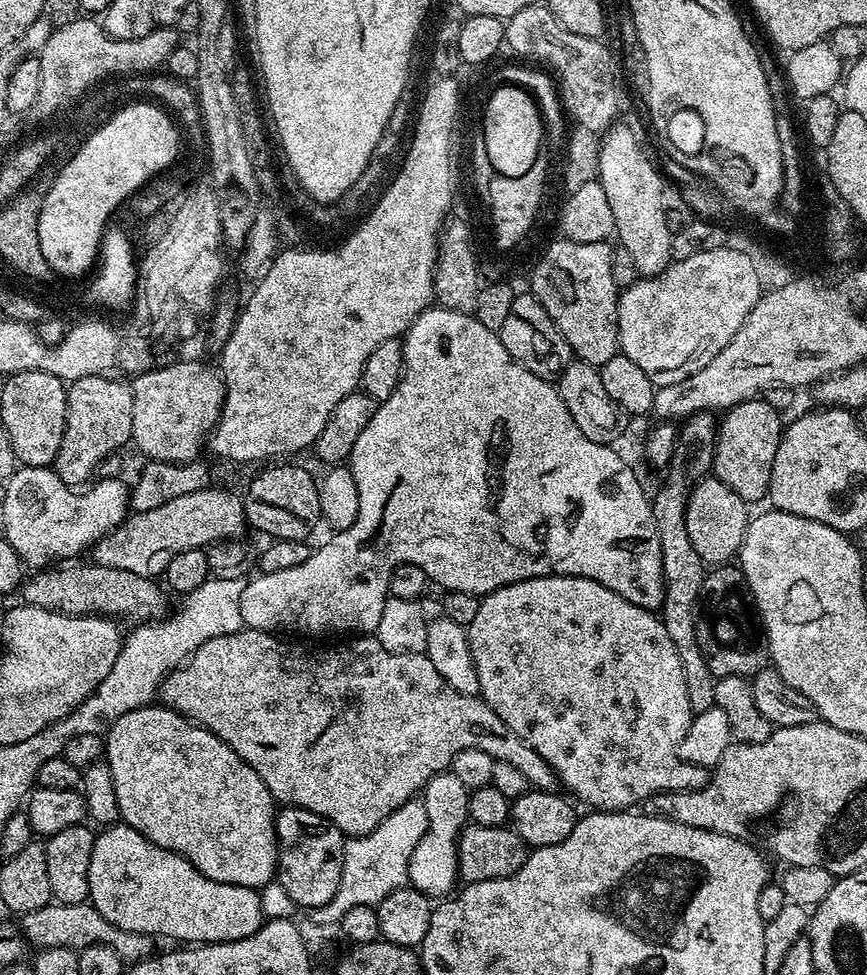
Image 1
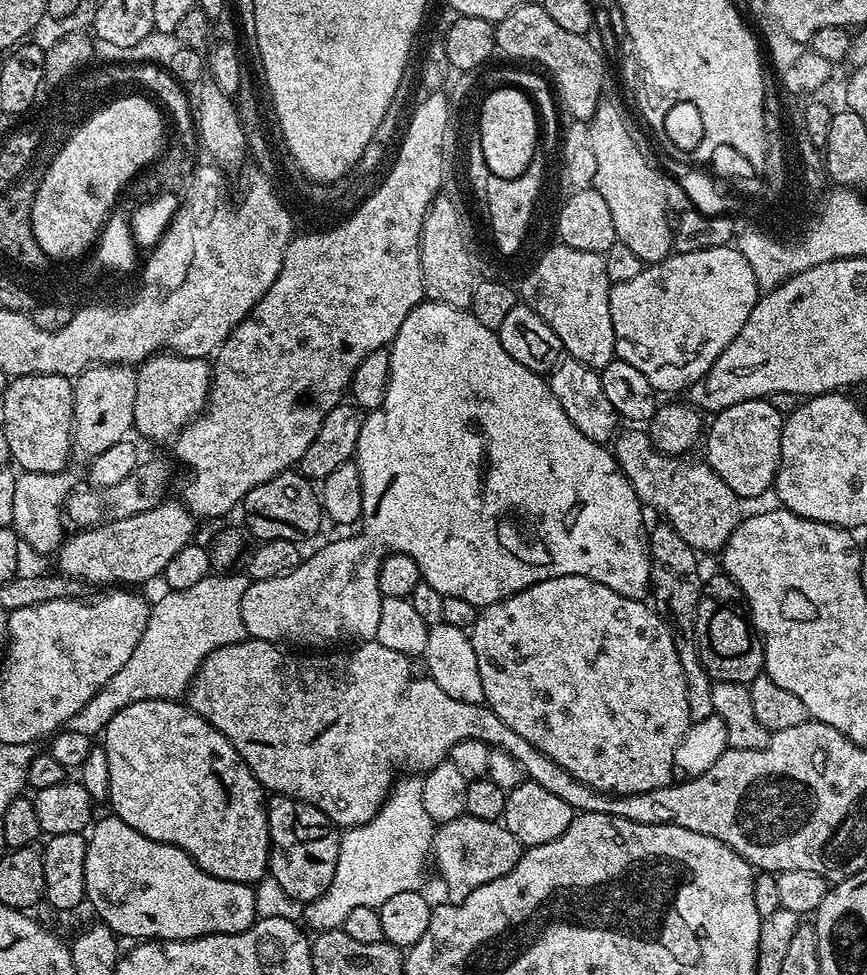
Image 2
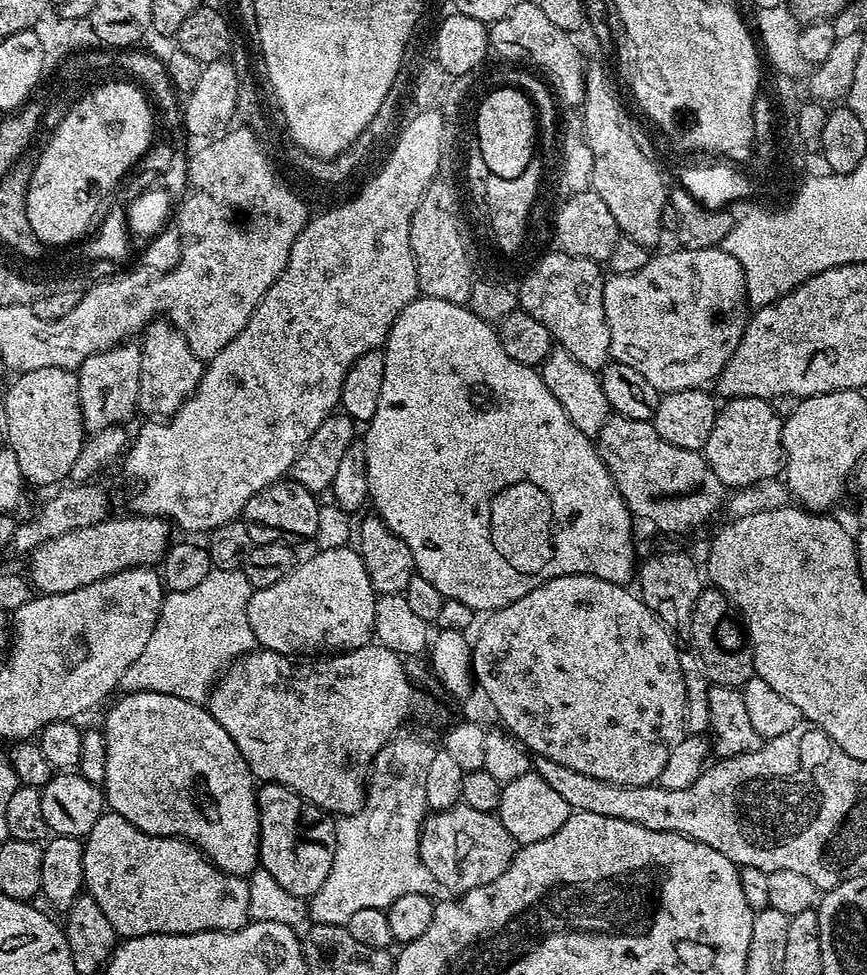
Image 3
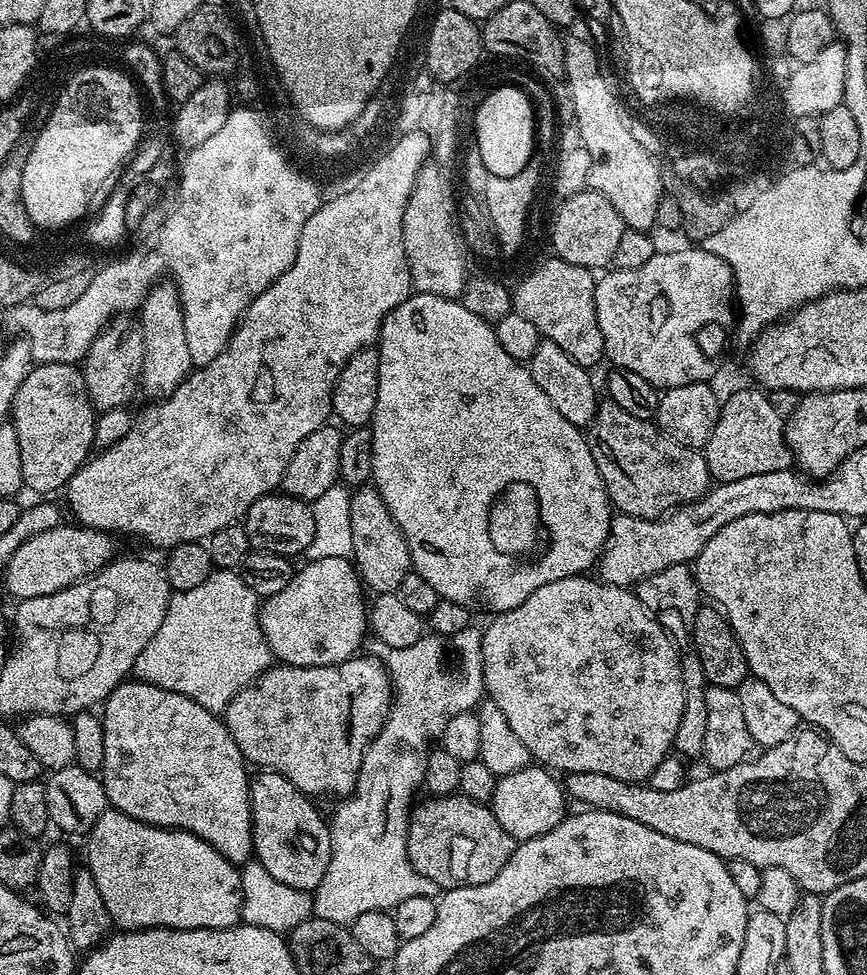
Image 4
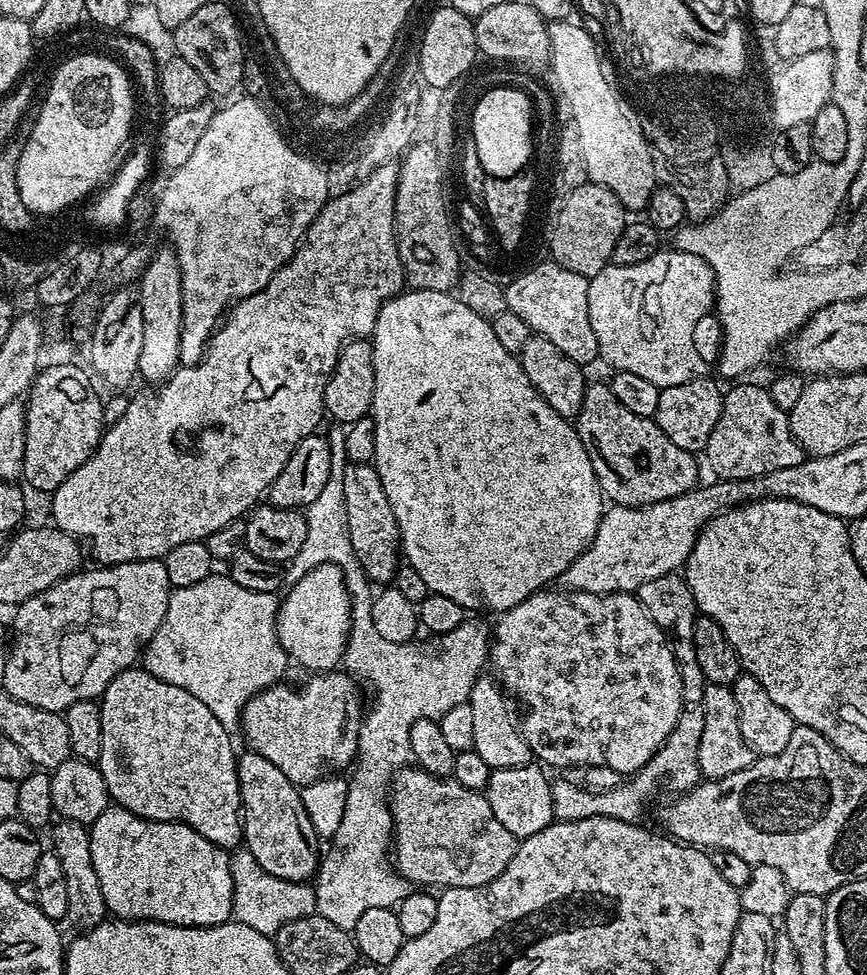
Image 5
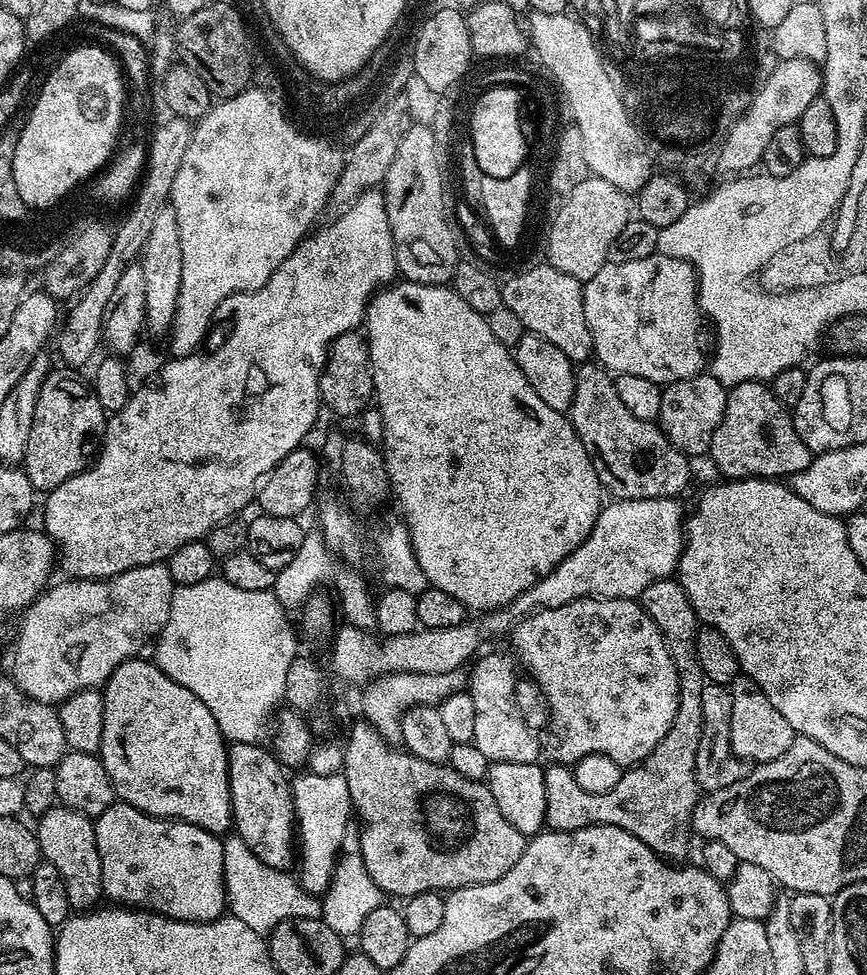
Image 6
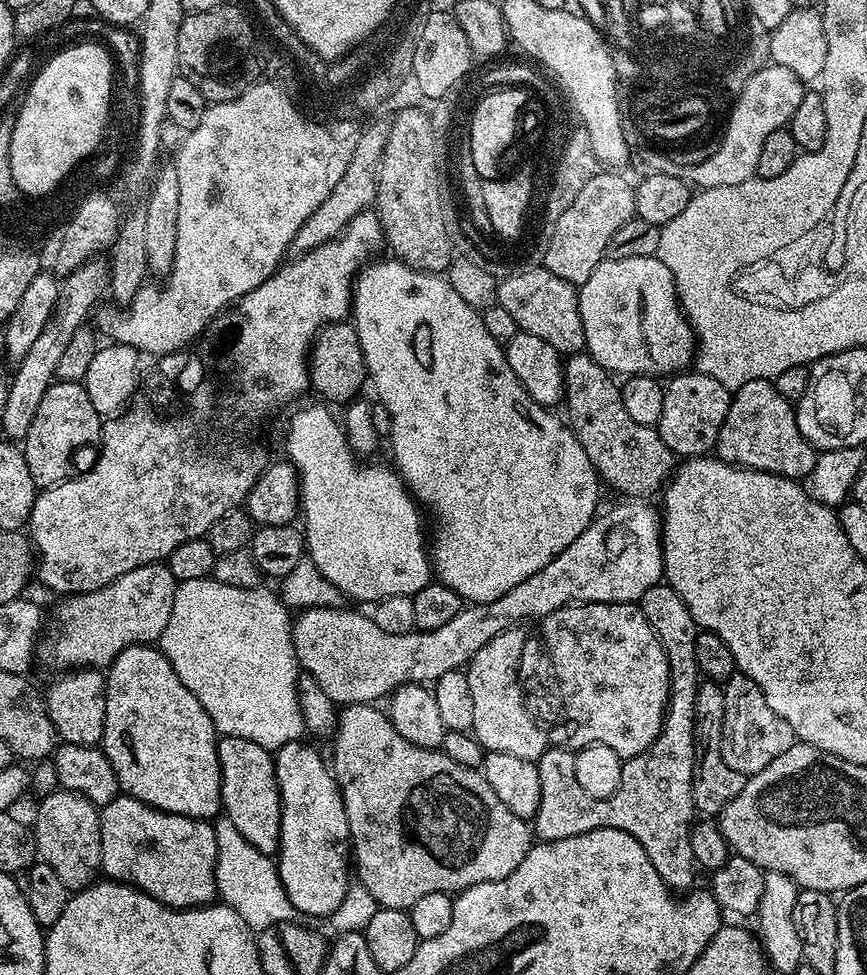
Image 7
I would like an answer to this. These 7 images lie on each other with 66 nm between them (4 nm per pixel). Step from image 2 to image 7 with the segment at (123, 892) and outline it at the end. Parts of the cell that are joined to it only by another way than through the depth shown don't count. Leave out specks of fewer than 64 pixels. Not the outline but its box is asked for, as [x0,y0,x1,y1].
[99,795,217,908]

